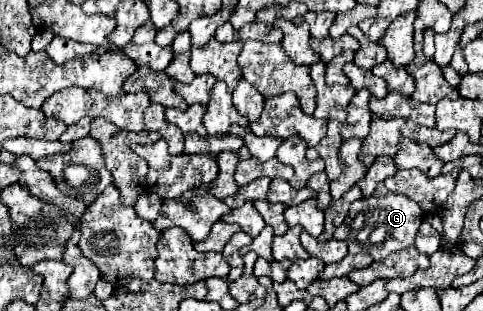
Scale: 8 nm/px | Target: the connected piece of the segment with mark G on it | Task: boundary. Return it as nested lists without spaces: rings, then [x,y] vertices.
[[[379,183],[371,197],[363,197],[349,207],[349,215],[345,217],[343,225],[337,227],[333,237],[347,241],[349,253],[369,253],[375,257],[375,261],[379,261],[389,253],[411,245],[421,223],[423,211],[419,205],[415,205],[415,201],[401,193],[391,193],[385,189],[383,183]]]

